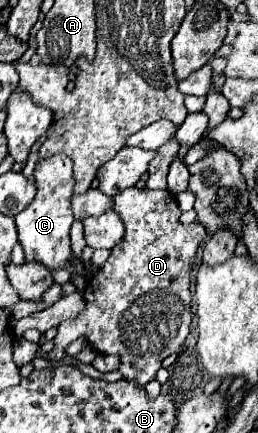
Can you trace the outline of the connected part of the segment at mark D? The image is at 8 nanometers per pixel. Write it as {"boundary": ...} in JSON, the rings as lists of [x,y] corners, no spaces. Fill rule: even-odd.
{"boundary":[[[126,188],[124,192],[114,196],[114,212],[124,222],[126,236],[120,244],[112,248],[110,258],[100,268],[100,272],[86,282],[86,290],[84,290],[86,308],[82,310],[82,314],[76,320],[68,320],[58,326],[58,334],[52,340],[54,348],[48,354],[48,360],[52,364],[60,364],[62,360],[66,360],[68,344],[80,336],[86,336],[88,342],[100,354],[118,354],[122,358],[120,372],[124,374],[126,380],[136,380],[140,386],[146,386],[160,370],[162,360],[178,352],[188,336],[190,320],[192,320],[190,270],[194,264],[196,250],[206,236],[206,230],[198,222],[182,224],[178,220],[182,212],[176,204],[176,198],[168,190]]]}

